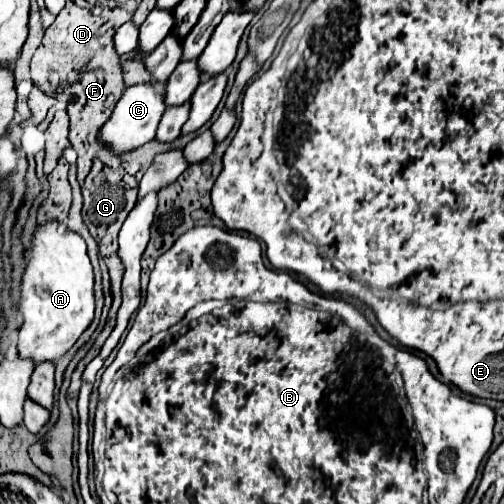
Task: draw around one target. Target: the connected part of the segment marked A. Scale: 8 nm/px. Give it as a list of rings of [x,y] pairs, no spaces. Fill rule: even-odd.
[[[56,219],[38,225],[32,243],[24,249],[24,273],[20,281],[20,313],[24,323],[18,335],[18,353],[42,361],[58,361],[90,325],[94,317],[94,277],[86,255],[84,239],[70,229],[62,229]]]

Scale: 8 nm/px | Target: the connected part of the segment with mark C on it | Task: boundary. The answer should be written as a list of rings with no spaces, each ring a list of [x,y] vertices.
[[[142,83],[142,85],[128,87],[122,93],[122,97],[118,99],[110,119],[100,127],[98,141],[114,155],[130,153],[130,151],[134,151],[154,139],[156,125],[158,125],[164,111],[166,111],[166,105],[164,105],[164,89],[162,87],[156,89],[154,83]]]

